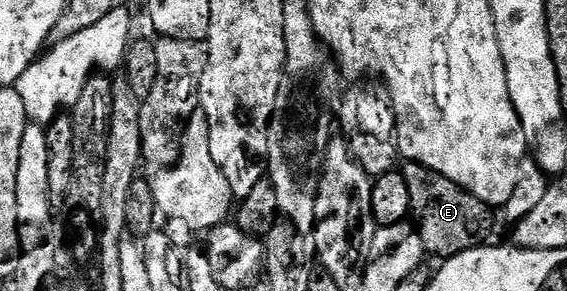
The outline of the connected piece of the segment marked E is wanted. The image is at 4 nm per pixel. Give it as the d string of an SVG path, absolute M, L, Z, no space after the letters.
M404 163L401 168L405 178L405 186L409 186L409 206L411 207L410 219L419 230L419 237L423 243L423 251L428 257L439 256L440 261L453 258L457 254L465 254L465 250L486 245L495 228L493 209L490 204L481 202L473 194L469 194L464 188L459 188L449 178L429 170L423 164Z

